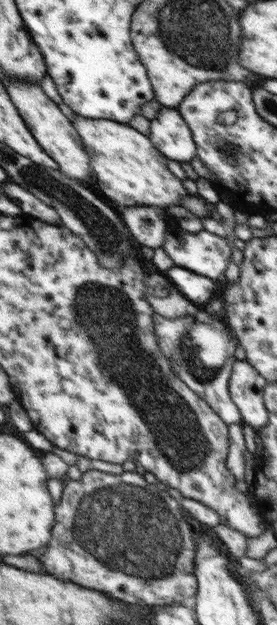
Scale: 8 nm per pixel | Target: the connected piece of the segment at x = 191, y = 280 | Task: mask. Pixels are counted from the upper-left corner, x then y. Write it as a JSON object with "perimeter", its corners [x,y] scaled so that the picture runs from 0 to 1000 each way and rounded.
{"perimeter":[[[621,427],[599,440],[700,485],[751,485],[758,478],[776,477],[780,453],[769,446],[700,435],[664,434],[657,427]]]}

